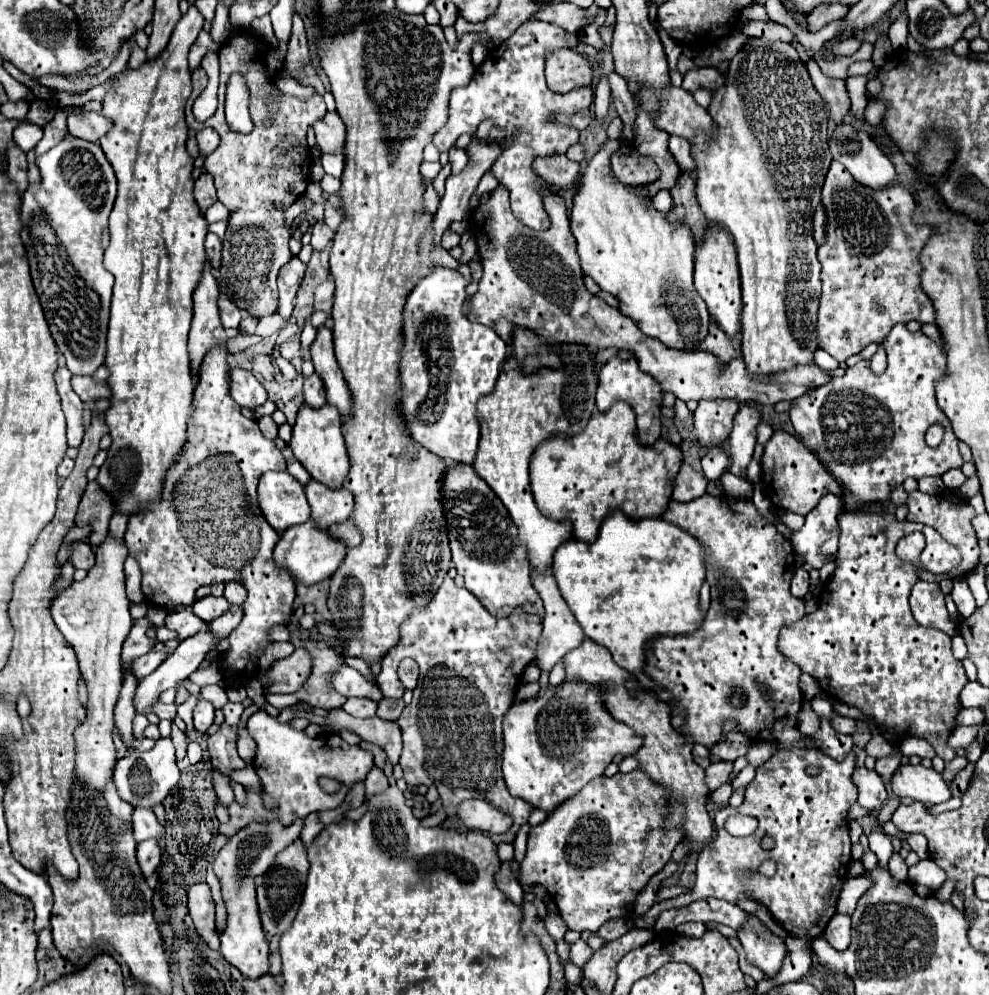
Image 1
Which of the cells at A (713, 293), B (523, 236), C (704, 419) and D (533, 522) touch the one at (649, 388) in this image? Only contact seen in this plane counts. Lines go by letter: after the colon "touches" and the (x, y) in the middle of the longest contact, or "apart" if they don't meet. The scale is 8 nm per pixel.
A: apart
B: touches (648, 374)
C: apart
D: touches (594, 390)

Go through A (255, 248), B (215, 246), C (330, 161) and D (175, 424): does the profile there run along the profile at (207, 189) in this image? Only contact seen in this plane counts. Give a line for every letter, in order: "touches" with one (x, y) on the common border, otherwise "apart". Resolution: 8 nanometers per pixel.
A: touches (214, 184)
B: apart
C: apart
D: touches (195, 200)

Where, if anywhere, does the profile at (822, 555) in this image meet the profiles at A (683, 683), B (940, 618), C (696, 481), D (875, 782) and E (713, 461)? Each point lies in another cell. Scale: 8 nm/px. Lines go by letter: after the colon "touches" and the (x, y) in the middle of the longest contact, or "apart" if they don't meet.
A: touches (792, 547)
B: apart
C: apart
D: apart
E: apart

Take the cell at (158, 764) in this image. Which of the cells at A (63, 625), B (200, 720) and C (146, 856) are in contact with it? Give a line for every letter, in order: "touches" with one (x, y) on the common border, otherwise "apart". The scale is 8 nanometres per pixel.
A: touches (114, 769)
B: apart
C: apart

